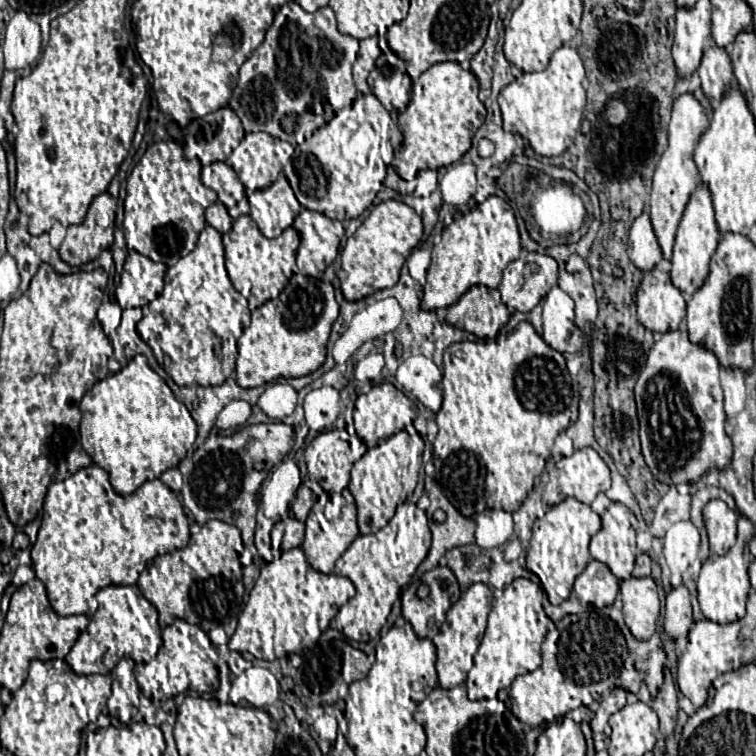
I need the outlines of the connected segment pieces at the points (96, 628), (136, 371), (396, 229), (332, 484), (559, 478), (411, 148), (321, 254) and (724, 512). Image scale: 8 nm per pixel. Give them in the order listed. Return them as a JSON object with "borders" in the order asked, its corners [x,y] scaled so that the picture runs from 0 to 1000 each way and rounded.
{"borders":[[[[144,774],[128,784],[131,806],[120,816],[118,829],[104,840],[86,874],[102,893],[134,890],[142,893],[163,869],[173,869],[179,877],[194,877],[205,872],[214,853],[208,806],[187,787],[181,774]]],[[[181,470],[160,491],[126,507],[107,530],[107,546],[107,589],[144,626],[144,636],[157,655],[171,655],[192,636],[234,618],[261,578],[253,546],[197,485],[192,470]]],[[[504,266],[493,274],[478,300],[459,316],[451,332],[451,357],[447,360],[450,382],[459,398],[475,398],[496,385],[520,380],[528,361],[549,324],[560,313],[557,287],[533,266]]],[[[456,567],[430,570],[422,578],[411,583],[411,589],[403,594],[403,612],[409,620],[409,628],[419,634],[419,639],[433,652],[448,652],[462,639],[462,623],[468,615],[468,599],[462,589],[462,574]]],[[[774,591],[774,594],[766,594],[766,597],[761,595],[761,599],[753,603],[743,604],[745,607],[737,604],[737,615],[734,615],[734,623],[729,626],[729,631],[726,631],[726,639],[724,639],[724,644],[721,644],[721,649],[718,649],[718,663],[724,665],[724,668],[737,668],[737,665],[742,665],[745,660],[750,660],[750,657],[761,657],[761,660],[766,660],[769,665],[784,665],[784,660],[790,657],[790,652],[795,652],[795,649],[803,649],[806,644],[808,644],[808,631],[806,631],[806,618],[803,618],[803,612],[792,604],[792,599],[790,597],[784,597],[784,594],[779,594],[779,591]]],[[[575,83],[546,107],[544,134],[526,155],[533,176],[532,193],[524,198],[520,221],[533,237],[546,237],[557,224],[581,224],[607,213],[623,194],[628,173],[642,160],[642,139],[631,128],[634,107],[607,83]]],[[[401,276],[388,300],[396,306],[398,324],[393,329],[393,353],[399,362],[423,368],[433,351],[440,348],[456,311],[454,295],[435,290],[419,279]]],[[[946,660],[935,665],[930,679],[933,679],[933,697],[938,705],[940,729],[948,734],[959,734],[970,724],[975,708],[972,676],[967,676],[956,663]]]]}

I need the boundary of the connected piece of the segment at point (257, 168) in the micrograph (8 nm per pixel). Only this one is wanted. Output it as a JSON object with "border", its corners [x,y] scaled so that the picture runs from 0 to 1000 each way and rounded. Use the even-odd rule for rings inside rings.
{"border":[[[327,176],[300,216],[311,224],[324,250],[351,250],[364,242],[376,218],[385,214],[389,196],[353,176]]]}

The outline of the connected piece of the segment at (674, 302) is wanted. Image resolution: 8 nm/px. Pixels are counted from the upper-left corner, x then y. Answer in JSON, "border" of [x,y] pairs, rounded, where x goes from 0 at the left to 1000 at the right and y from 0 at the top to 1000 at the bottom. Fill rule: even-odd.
{"border":[[[864,356],[851,364],[843,382],[843,419],[866,443],[898,435],[906,422],[903,388],[890,380],[885,361]]]}

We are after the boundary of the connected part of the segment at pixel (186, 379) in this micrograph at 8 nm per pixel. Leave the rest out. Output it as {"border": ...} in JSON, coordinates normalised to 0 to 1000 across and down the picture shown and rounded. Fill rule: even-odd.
{"border":[[[274,298],[261,316],[261,327],[221,356],[218,382],[205,398],[197,401],[197,411],[181,427],[181,438],[202,462],[210,483],[237,512],[274,512],[292,509],[311,493],[311,454],[329,430],[329,422],[327,396],[303,372],[292,311]],[[276,398],[282,398],[279,403],[290,414],[276,409]]]}

